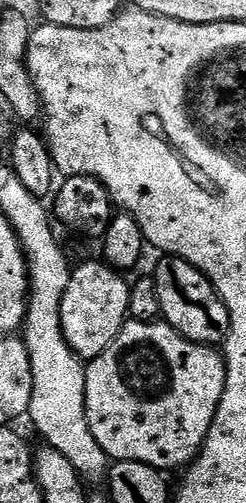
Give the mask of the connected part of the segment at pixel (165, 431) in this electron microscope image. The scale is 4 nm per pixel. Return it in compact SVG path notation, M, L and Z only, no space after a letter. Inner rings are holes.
M131 319L124 323L121 333L117 333L117 337L109 345L109 349L105 349L105 353L101 353L96 359L92 359L86 364L85 413L89 421L89 429L93 433L93 437L97 437L97 445L101 445L101 449L105 449L108 460L141 461L145 465L155 467L164 473L171 473L174 467L186 468L195 462L203 443L207 439L209 429L213 425L213 417L217 413L219 403L223 400L223 394L225 393L227 364L224 356L220 352L218 355L215 351L218 350L214 346L206 343L194 343L186 339L185 336L178 335L165 321Z

